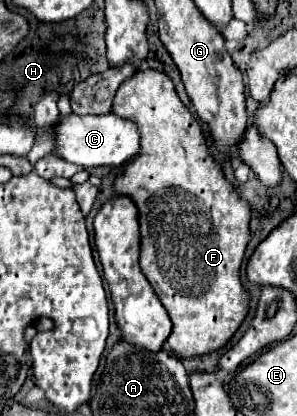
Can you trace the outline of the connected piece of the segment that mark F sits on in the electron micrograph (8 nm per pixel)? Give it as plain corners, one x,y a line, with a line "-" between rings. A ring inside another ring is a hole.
147,69
147,71
139,71
137,75
133,75
131,79
127,79
125,83
121,83
115,101
113,101
113,113
133,119
135,123
139,123
139,131
141,131
141,155
137,155
137,159
133,159
133,163
127,163
125,169
119,173
119,177
115,179
115,193
125,193
129,195
135,205
139,207
139,221
141,221
141,269
145,273
145,277
149,279
149,283
153,285
153,289
159,293
161,303
165,305
167,313
171,315
173,321
173,331
167,339
169,347
173,353
177,353
179,357
197,357
197,355
205,355
211,351
217,351
221,347
225,347
225,343
235,335
235,331
241,327
247,311
249,311
249,291
243,287
241,283
241,263
243,263
243,255
245,255
245,247
249,243
249,219
251,219
251,209
249,203
235,191
233,183
229,183
223,175
223,169
219,167
219,163
211,157
209,149
207,149
207,141
203,135
203,129
199,125
199,121
195,121
195,117
191,115
191,111
181,103
179,95
175,93
175,87
171,83
171,79
165,73

